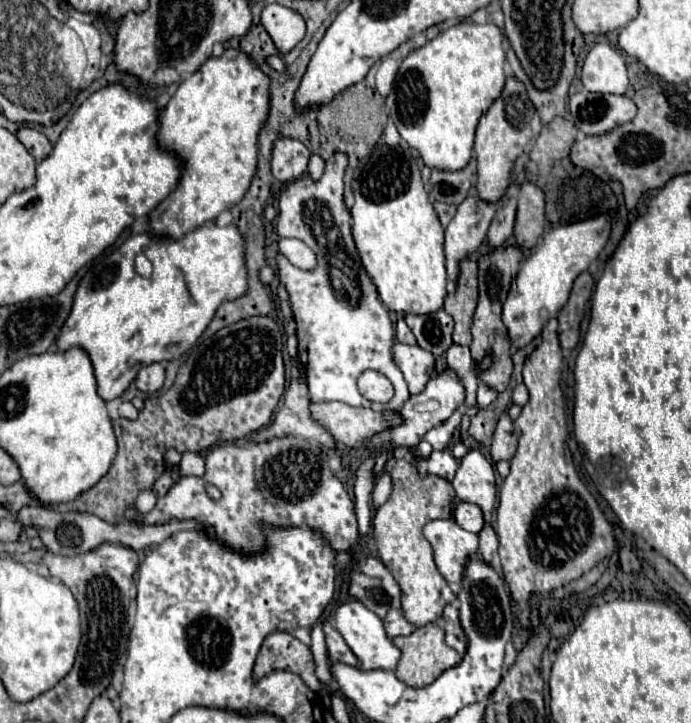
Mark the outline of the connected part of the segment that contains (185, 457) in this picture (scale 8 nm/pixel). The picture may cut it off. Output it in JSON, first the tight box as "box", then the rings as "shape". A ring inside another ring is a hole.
{"box":[178,451,204,477],"shape":[[[186,451],[186,453],[182,453],[182,459],[180,459],[178,467],[180,467],[180,475],[202,477],[204,475],[204,457],[200,453]]]}

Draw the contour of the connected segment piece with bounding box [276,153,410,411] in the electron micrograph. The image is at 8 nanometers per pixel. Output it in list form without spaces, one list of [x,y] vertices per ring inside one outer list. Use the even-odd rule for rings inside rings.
[[[336,153],[328,159],[320,183],[312,183],[310,177],[294,181],[278,203],[276,231],[280,237],[296,237],[304,241],[316,253],[316,267],[304,271],[292,267],[292,263],[278,255],[278,277],[286,287],[294,321],[298,325],[298,359],[304,365],[304,351],[308,357],[306,375],[312,403],[342,401],[352,407],[370,407],[374,411],[400,409],[408,401],[410,393],[402,371],[396,367],[392,357],[394,345],[394,323],[388,307],[378,299],[376,287],[368,277],[350,229],[350,213],[344,205],[344,171],[348,159]],[[330,255],[332,255],[332,279],[330,279]],[[374,369],[384,373],[394,385],[394,397],[380,405],[364,399],[358,393],[356,379],[362,371]]]

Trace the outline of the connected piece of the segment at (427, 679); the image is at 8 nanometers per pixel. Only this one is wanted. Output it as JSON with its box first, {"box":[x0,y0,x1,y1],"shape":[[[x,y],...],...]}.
{"box":[392,623,462,687],"shape":[[[436,623],[420,627],[412,635],[408,635],[408,637],[394,637],[392,641],[402,651],[396,675],[398,675],[398,679],[402,683],[406,683],[410,687],[430,685],[432,681],[436,681],[436,677],[440,677],[440,673],[444,673],[444,669],[456,667],[460,663],[460,657],[462,657],[460,653],[456,653],[452,647],[446,645],[446,641],[444,641],[444,629],[438,627]]]}

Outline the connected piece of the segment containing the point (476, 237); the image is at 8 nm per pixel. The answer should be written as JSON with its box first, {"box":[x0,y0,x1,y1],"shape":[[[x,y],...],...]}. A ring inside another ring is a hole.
{"box":[446,189,496,287],"shape":[[[472,189],[468,199],[460,203],[456,217],[446,227],[446,267],[454,287],[456,277],[460,275],[460,261],[464,261],[464,257],[470,257],[482,247],[494,213],[496,205],[482,203],[476,195],[476,189]]]}

